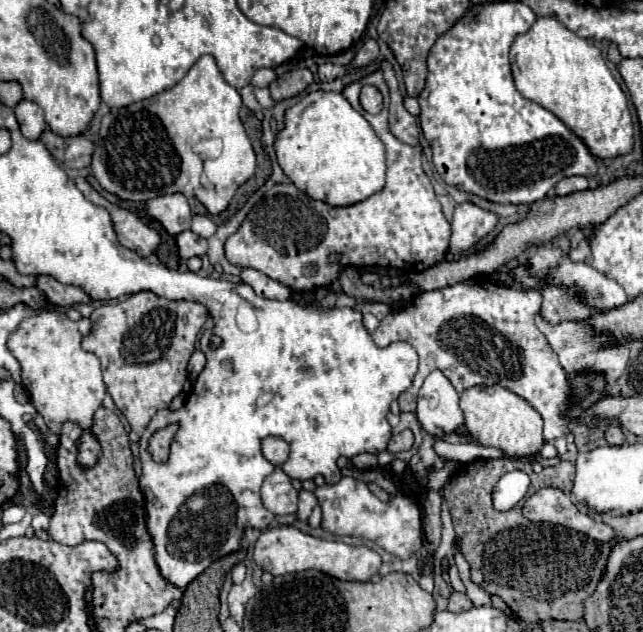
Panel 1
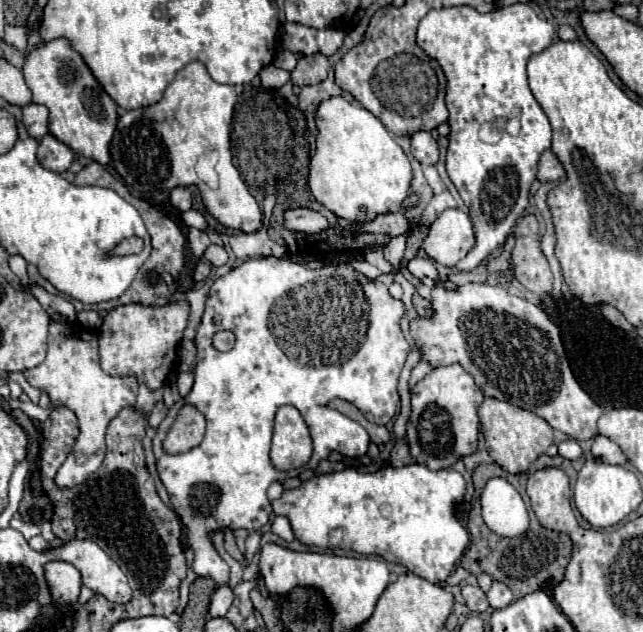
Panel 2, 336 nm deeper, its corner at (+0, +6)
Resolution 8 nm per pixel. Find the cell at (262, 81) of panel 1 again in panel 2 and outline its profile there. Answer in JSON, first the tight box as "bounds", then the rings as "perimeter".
{"bounds":[259,64,291,88],"perimeter":[[[273,64],[265,66],[265,68],[259,72],[259,76],[261,76],[261,84],[263,84],[265,88],[281,88],[281,86],[291,78],[291,74],[289,74],[287,70],[281,70],[281,68],[273,66]]]}

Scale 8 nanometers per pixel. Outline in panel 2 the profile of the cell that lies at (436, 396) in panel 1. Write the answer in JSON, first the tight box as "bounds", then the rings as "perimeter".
{"bounds":[407,364,483,470],"perimeter":[[[461,364],[433,368],[423,380],[419,380],[411,390],[411,416],[407,422],[407,444],[415,462],[425,464],[431,470],[443,470],[451,468],[463,456],[477,452],[477,408],[483,398],[481,388]]]}

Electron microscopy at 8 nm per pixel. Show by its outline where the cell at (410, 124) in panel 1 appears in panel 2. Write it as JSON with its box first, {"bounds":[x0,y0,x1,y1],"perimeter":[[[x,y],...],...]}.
{"bounds":[411,132,439,164],"perimeter":[[[415,132],[411,136],[411,152],[421,164],[437,164],[439,146],[437,140],[429,132]]]}

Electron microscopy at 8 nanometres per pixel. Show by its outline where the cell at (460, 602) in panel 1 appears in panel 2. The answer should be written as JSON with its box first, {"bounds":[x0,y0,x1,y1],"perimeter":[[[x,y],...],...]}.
{"bounds":[461,586,489,614],"perimeter":[[[463,586],[461,592],[463,592],[465,604],[469,606],[469,610],[481,614],[481,612],[485,612],[485,610],[489,608],[487,596],[485,596],[485,592],[483,592],[479,586]]]}

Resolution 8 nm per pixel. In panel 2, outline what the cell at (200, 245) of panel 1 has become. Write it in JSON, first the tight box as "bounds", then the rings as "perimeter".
{"bounds":[187,228,211,258],"perimeter":[[[189,228],[187,238],[189,238],[189,246],[191,246],[191,250],[193,250],[193,254],[195,254],[197,258],[201,258],[203,252],[207,250],[207,246],[211,244],[209,236],[207,236],[203,230],[197,230],[197,228]]]}

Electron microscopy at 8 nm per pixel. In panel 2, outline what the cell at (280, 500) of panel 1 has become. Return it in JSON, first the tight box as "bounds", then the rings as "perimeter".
{"bounds":[273,464,469,582],"perimeter":[[[409,464],[403,468],[381,468],[373,474],[361,474],[357,470],[341,470],[323,476],[313,476],[295,490],[285,490],[279,500],[273,500],[273,512],[289,518],[291,530],[301,544],[307,546],[329,546],[329,532],[335,528],[343,530],[343,548],[365,554],[381,556],[383,560],[403,564],[413,574],[429,582],[445,582],[457,560],[461,560],[465,548],[469,546],[469,532],[455,516],[455,504],[463,502],[467,490],[465,478],[455,470],[431,472],[423,464]]]}

